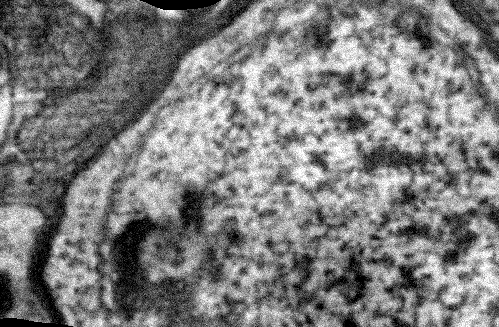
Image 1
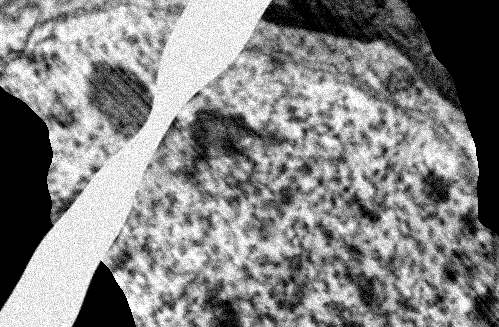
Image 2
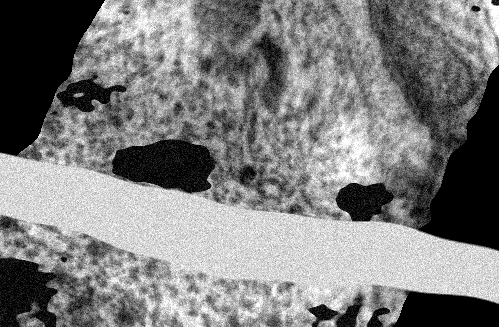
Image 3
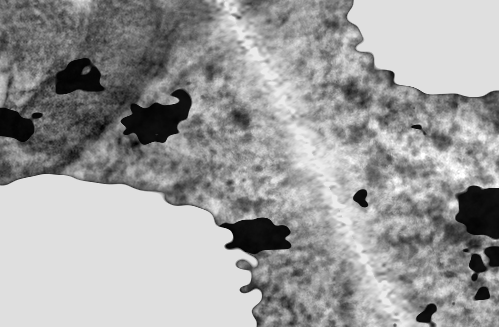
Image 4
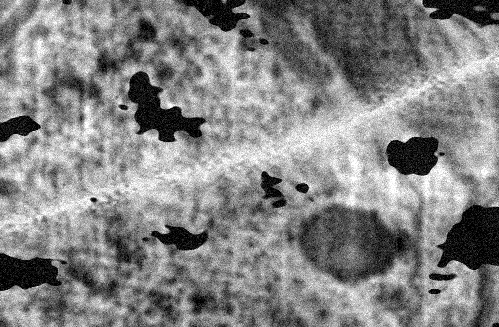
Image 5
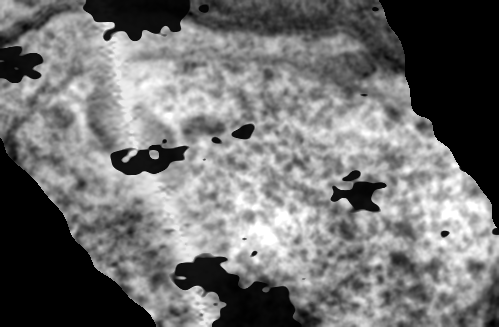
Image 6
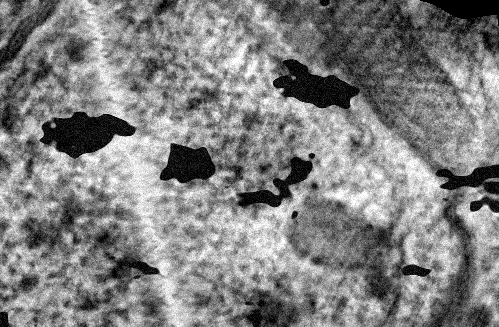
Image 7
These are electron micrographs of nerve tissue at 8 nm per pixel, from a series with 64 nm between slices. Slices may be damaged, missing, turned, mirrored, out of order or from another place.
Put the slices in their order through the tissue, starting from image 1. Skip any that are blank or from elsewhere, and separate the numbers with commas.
1, 4, 7, 5, 6, 3, 2

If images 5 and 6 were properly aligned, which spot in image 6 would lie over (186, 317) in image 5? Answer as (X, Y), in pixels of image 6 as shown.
(153, 299)

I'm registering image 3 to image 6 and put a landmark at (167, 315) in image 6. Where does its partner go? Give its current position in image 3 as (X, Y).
(73, 146)

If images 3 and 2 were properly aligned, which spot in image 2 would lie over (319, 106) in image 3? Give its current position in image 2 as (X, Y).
(281, 101)

